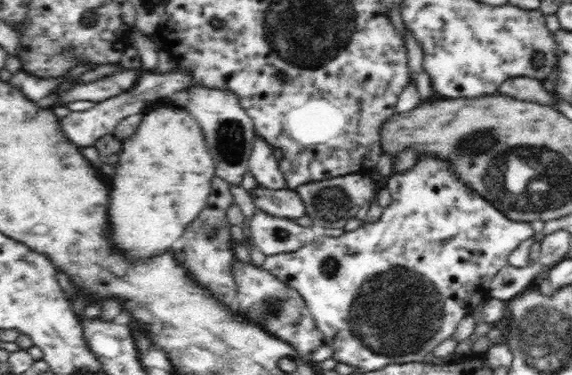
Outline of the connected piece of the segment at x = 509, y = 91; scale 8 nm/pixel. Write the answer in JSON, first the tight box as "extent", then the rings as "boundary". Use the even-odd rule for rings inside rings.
{"extent":[498,77,554,108],"boundary":[[[517,77],[505,81],[498,94],[525,102],[554,108],[554,101],[541,82],[531,77]]]}

